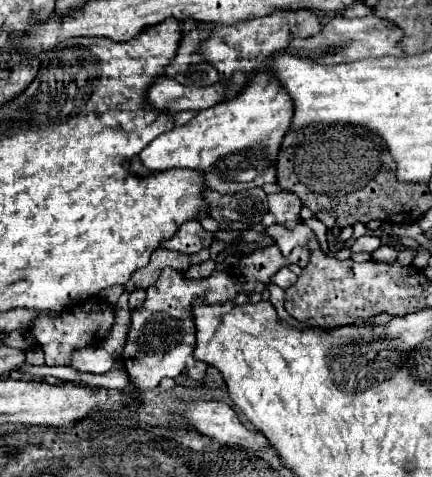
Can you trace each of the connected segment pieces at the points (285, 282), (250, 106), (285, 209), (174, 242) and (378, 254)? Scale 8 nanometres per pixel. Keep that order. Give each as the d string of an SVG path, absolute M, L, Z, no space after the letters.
M282 267L282 269L272 277L272 283L276 283L276 285L282 287L282 289L288 289L290 285L296 283L296 275L294 275L288 267Z
M262 63L252 73L250 85L232 101L204 109L190 123L162 133L138 157L150 171L166 171L172 167L200 169L208 189L218 193L236 193L252 185L276 183L276 157L290 129L292 113L292 99L270 73L270 65Z
M278 191L274 195L268 195L270 203L270 213L276 215L278 223L292 229L298 225L298 213L300 213L300 199L296 193L288 191Z
M188 221L184 223L178 233L166 241L162 247L166 249L174 249L174 251L180 251L180 253L198 253L202 249L208 249L212 243L216 241L213 233L206 231L198 221Z
M380 245L374 253L372 253L372 259L374 261L382 261L382 263L394 263L398 257L398 249L392 247L392 245Z

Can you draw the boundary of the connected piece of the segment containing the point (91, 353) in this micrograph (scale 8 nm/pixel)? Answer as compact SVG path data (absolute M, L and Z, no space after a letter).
M92 345L92 349L80 349L80 353L72 353L72 367L78 371L106 373L112 365L114 359L102 345Z

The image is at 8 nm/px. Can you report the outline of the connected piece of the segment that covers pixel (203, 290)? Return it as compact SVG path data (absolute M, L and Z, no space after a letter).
M164 269L160 279L146 289L146 301L132 311L132 325L126 335L126 345L120 357L124 371L128 373L134 387L146 391L160 385L164 377L180 377L186 373L190 379L204 383L208 365L196 361L192 351L196 347L196 329L192 319L192 303L202 295L204 303L226 303L232 301L240 291L262 293L264 283L242 283L224 271L214 271L210 277L200 281L184 281L174 269Z

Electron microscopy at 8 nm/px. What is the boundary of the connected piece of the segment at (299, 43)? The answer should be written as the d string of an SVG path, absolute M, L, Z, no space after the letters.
M368 15L362 19L346 19L346 17L336 17L330 23L324 25L320 33L308 39L294 39L290 47L296 49L306 49L306 51L318 51L322 47L336 47L336 53L324 53L318 55L318 63L328 63L328 65L338 65L338 63L352 63L358 59L368 59L368 57L384 57L384 55L394 55L394 57L404 57L406 53L400 49L400 41L404 39L404 33L400 27L392 25L386 19L380 19L376 15Z

